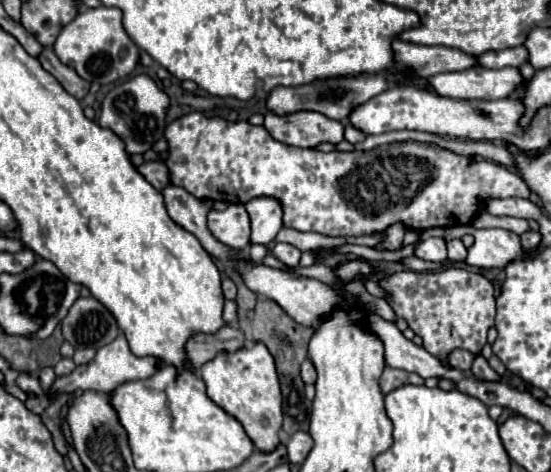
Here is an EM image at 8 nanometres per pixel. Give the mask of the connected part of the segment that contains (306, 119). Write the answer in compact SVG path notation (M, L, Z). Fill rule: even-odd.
M267 112L263 126L277 142L297 148L315 148L323 142L339 144L343 140L343 124L323 118L323 114L299 112L281 118Z

